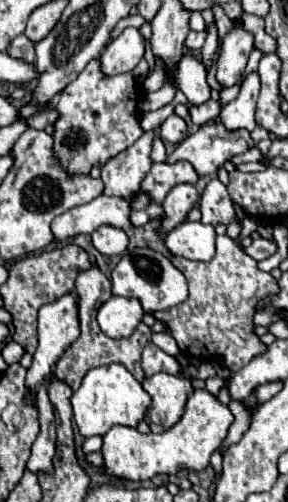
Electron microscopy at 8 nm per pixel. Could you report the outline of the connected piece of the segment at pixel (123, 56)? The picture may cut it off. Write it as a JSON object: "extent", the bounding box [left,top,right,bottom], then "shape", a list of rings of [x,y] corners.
{"extent":[101,28,145,76],"shape":[[[125,28],[101,54],[101,72],[105,76],[115,76],[123,72],[131,72],[145,54],[145,42],[139,38],[137,28]]]}

